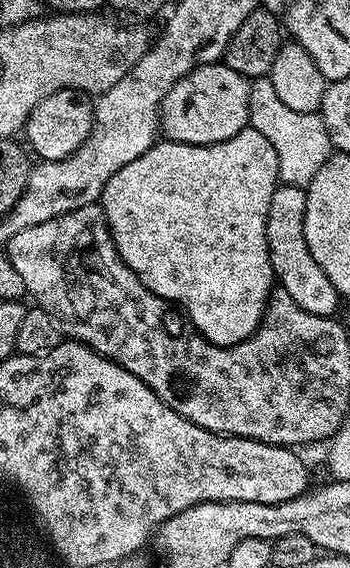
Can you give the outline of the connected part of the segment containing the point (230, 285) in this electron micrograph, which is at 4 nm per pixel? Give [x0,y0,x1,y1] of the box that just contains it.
[99,127,278,347]

